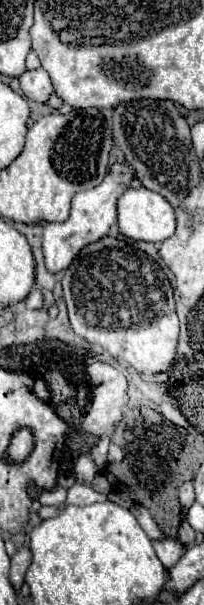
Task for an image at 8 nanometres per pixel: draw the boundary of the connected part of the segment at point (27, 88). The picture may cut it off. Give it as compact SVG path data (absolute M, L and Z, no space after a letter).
M37 68L37 70L21 74L19 76L19 84L21 84L23 94L29 100L35 100L35 102L43 102L45 104L49 100L49 96L53 94L53 82L51 82L49 74L43 68Z

